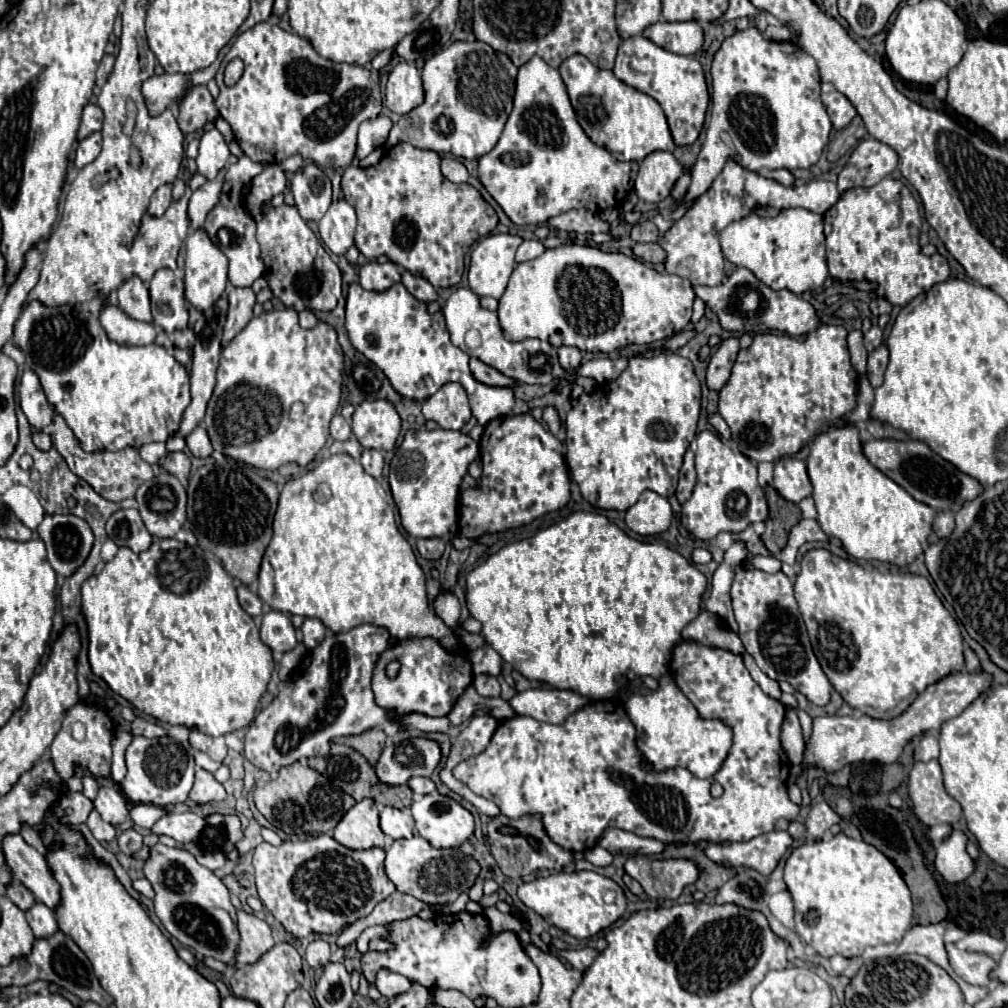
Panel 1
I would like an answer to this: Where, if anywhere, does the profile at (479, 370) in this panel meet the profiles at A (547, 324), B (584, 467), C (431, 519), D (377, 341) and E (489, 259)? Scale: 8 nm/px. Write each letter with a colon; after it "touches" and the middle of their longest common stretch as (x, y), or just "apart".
A: apart
B: apart
C: apart
D: touches (479, 380)
E: apart

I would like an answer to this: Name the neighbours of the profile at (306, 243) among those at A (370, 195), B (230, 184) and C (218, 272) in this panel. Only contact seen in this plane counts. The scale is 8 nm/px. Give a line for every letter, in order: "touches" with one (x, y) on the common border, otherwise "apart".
A: apart
B: touches (260, 249)
C: apart

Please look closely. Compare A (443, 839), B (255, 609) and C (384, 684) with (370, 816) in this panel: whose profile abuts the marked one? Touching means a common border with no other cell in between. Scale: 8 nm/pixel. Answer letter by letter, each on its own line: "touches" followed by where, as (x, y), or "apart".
A: apart
B: apart
C: apart

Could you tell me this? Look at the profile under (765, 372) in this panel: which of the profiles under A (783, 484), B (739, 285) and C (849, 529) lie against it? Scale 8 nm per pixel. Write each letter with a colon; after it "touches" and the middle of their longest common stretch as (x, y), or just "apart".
A: touches (782, 457)
B: touches (801, 335)
C: touches (820, 432)

